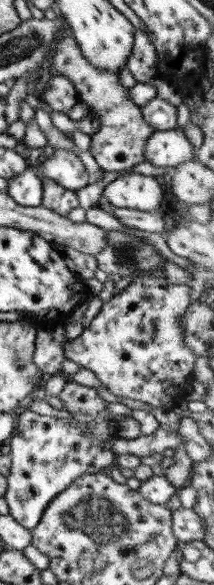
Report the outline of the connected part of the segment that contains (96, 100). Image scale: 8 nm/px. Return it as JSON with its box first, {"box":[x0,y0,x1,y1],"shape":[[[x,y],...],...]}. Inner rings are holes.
{"box":[48,31,155,171],"shape":[[[69,31],[62,32],[60,38],[54,42],[48,66],[51,72],[71,82],[76,91],[77,103],[85,102],[90,112],[97,114],[101,125],[99,131],[90,136],[91,144],[88,151],[102,170],[127,171],[136,164],[146,162],[144,160],[145,144],[155,133],[155,128],[151,128],[151,125],[145,122],[141,107],[129,99],[129,89],[121,86],[120,72],[100,70],[89,63]]]}

